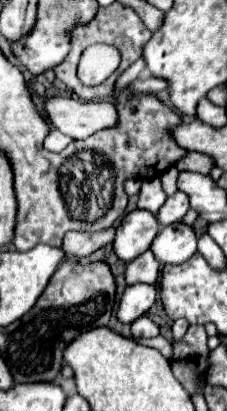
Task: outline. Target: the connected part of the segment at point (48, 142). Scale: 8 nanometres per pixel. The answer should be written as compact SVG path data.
M52 130L52 132L46 136L46 140L44 140L44 148L50 150L50 152L62 152L70 142L72 142L70 136L64 136L62 132Z

